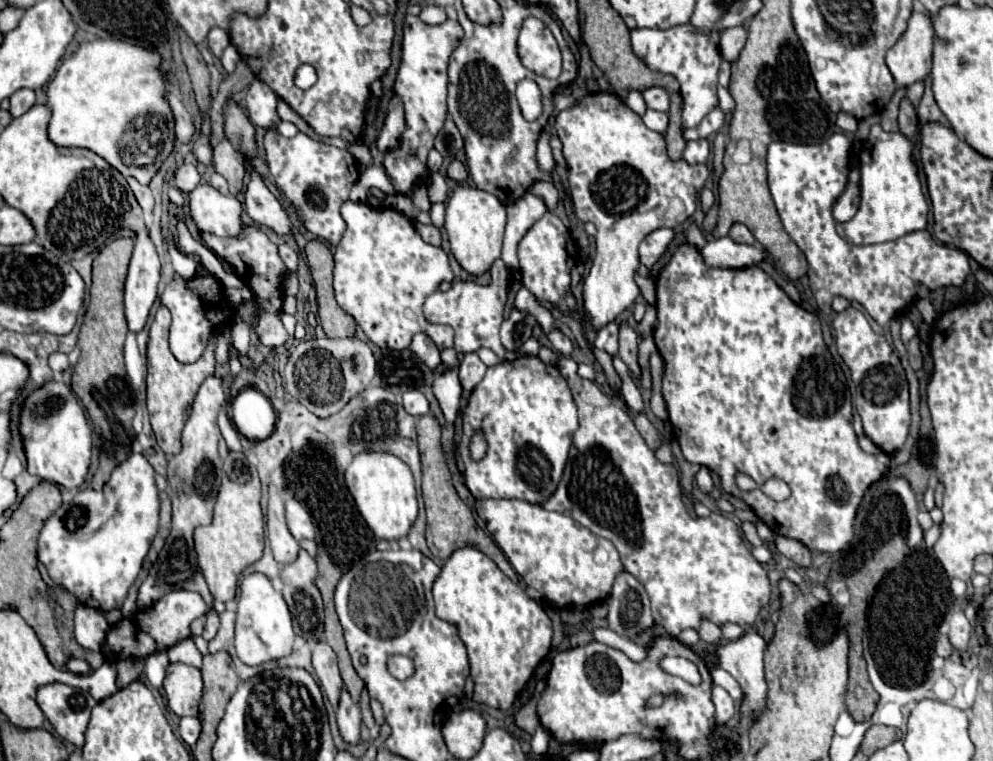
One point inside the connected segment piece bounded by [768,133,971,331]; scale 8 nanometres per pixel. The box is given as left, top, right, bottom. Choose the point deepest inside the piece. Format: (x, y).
(805, 180)

